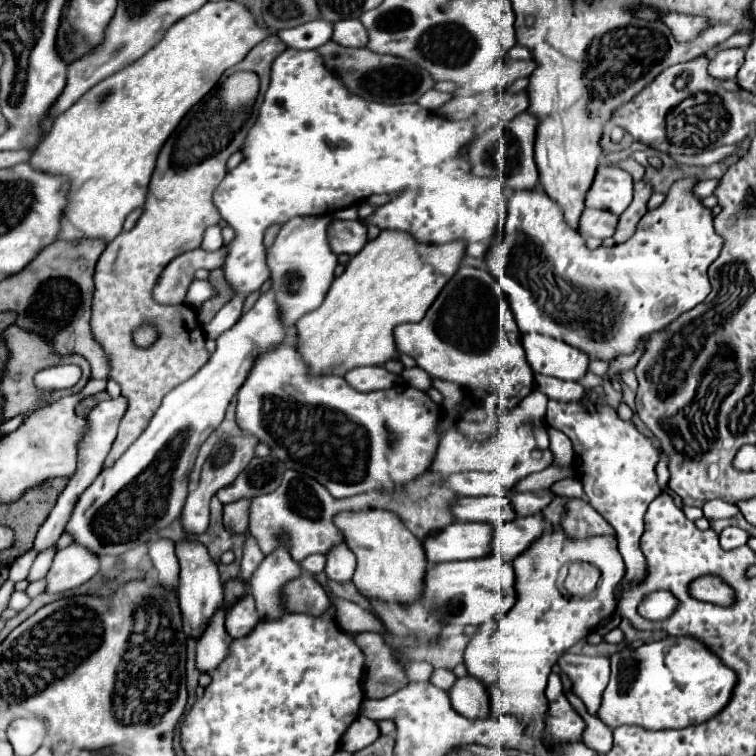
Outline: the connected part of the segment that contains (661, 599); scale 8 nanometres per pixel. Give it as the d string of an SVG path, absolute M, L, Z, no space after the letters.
M666 591L648 593L642 605L638 605L638 613L642 613L642 617L648 617L650 621L664 621L666 617L670 617L670 613L674 613L674 609L678 609L678 599Z

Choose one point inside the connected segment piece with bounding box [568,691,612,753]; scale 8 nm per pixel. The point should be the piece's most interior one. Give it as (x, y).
(597, 736)

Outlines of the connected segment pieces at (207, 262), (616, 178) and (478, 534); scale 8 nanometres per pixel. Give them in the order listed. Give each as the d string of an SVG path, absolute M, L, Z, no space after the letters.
M224 247L218 251L202 251L202 249L194 249L188 253L182 253L180 257L172 259L166 269L162 271L162 275L158 277L152 297L156 303L162 305L180 305L184 303L188 285L194 279L194 271L198 269L218 269L222 265L224 259Z
M598 165L586 207L606 209L620 215L632 203L632 177L616 165Z
M454 521L440 533L432 533L422 541L430 563L476 559L490 553L492 527L488 523Z

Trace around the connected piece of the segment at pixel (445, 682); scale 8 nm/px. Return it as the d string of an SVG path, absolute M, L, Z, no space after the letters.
M434 669L432 677L430 677L430 683L434 683L436 687L448 691L456 681L456 675L450 671L450 669Z

